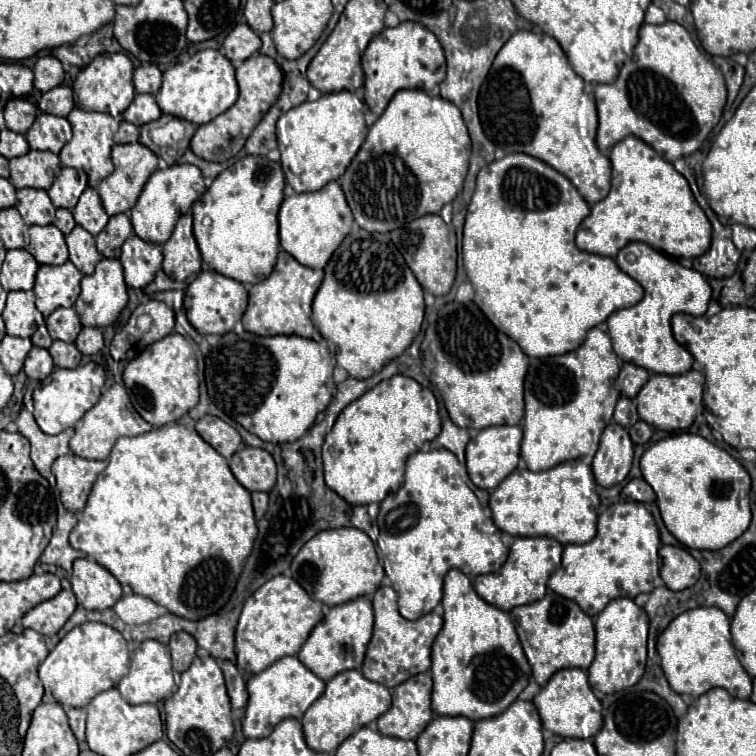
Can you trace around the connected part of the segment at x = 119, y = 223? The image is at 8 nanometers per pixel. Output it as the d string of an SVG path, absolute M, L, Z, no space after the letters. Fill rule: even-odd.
M125 213L113 215L105 225L105 229L97 235L97 251L103 257L117 259L121 255L121 245L125 239L129 239L129 235L133 235L129 217Z

